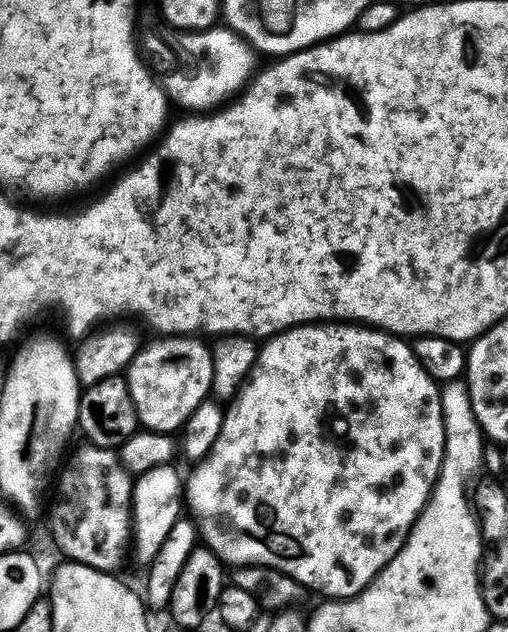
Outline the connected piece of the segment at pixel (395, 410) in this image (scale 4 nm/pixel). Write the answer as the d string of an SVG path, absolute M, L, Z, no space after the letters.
M319 322L289 328L279 336L272 336L261 345L258 362L242 389L225 409L219 440L211 452L197 461L190 482L184 488L188 508L194 511L193 519L200 529L205 547L215 553L226 566L249 566L280 570L296 582L300 582L311 593L323 592L330 600L351 600L371 584L390 565L392 558L400 554L406 538L418 515L426 508L430 493L442 473L442 462L446 459L446 431L442 413L442 394L437 379L424 370L416 358L413 347L405 339L391 336L369 326L353 322Z

